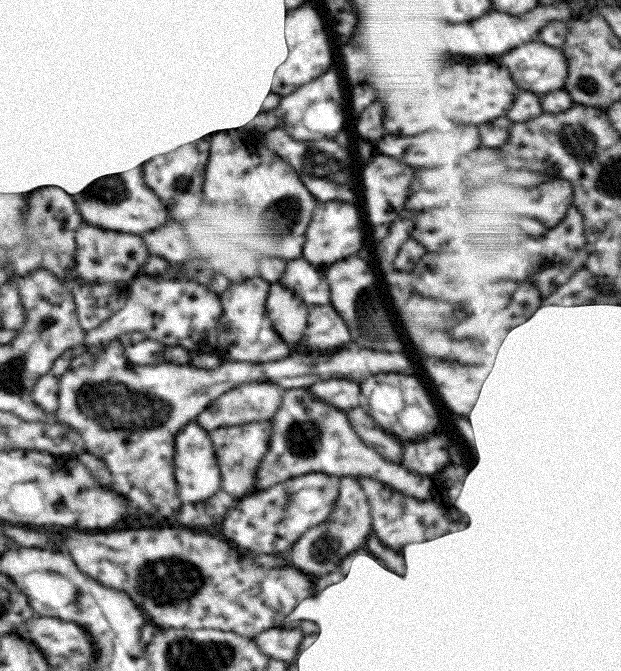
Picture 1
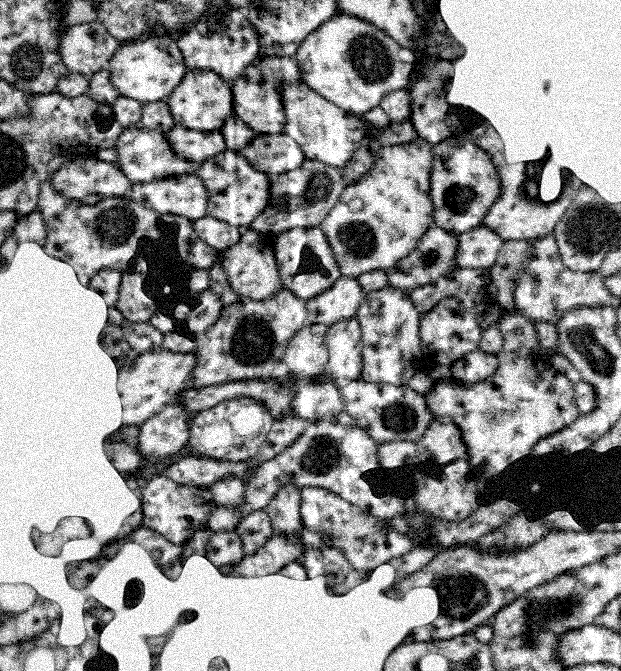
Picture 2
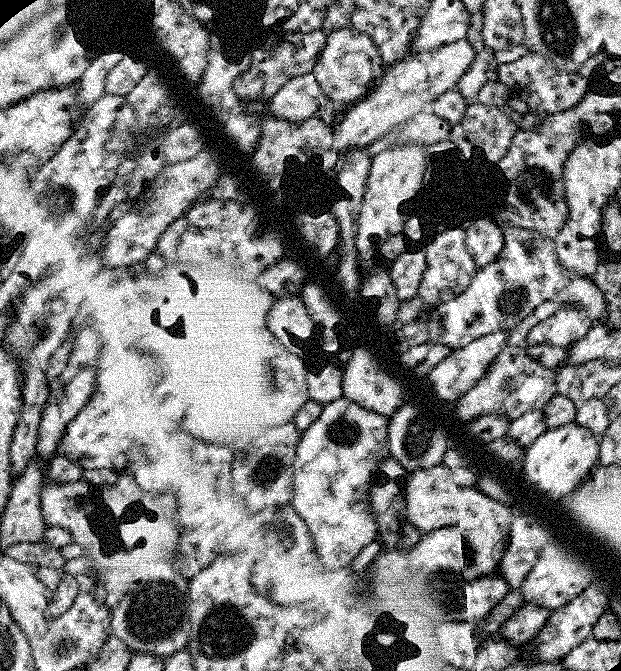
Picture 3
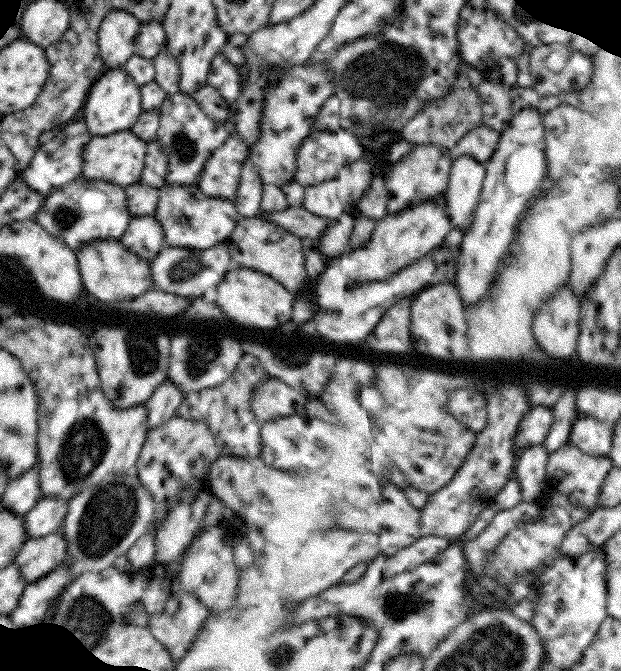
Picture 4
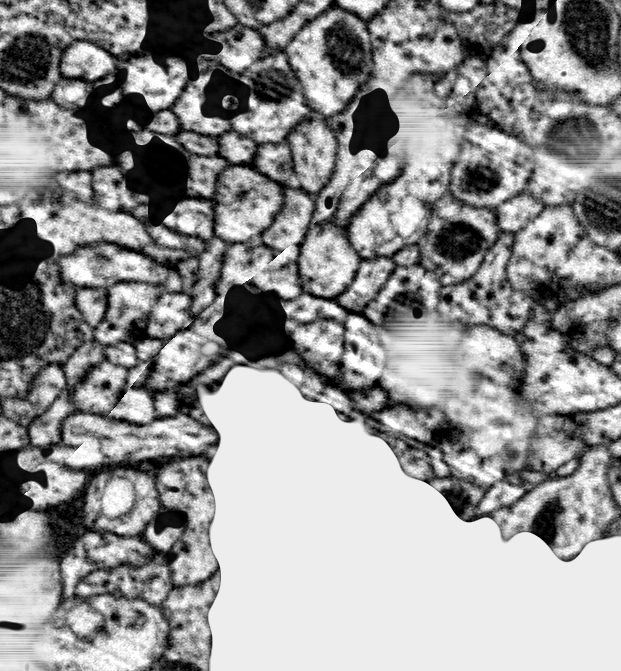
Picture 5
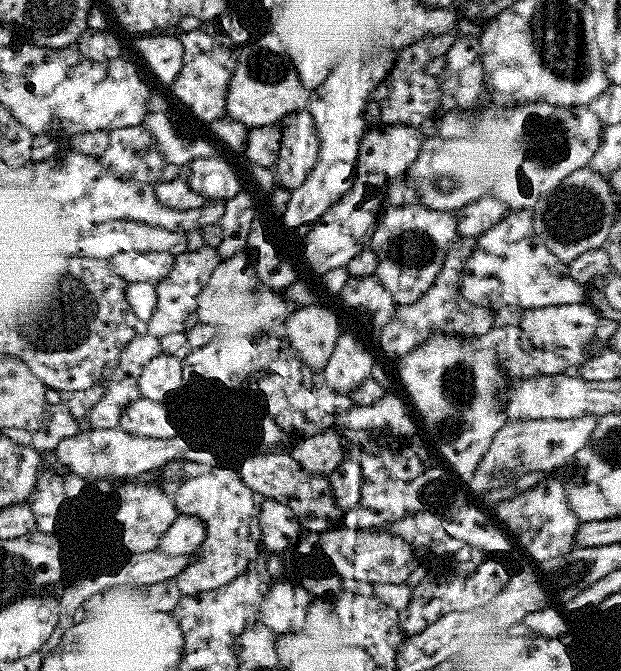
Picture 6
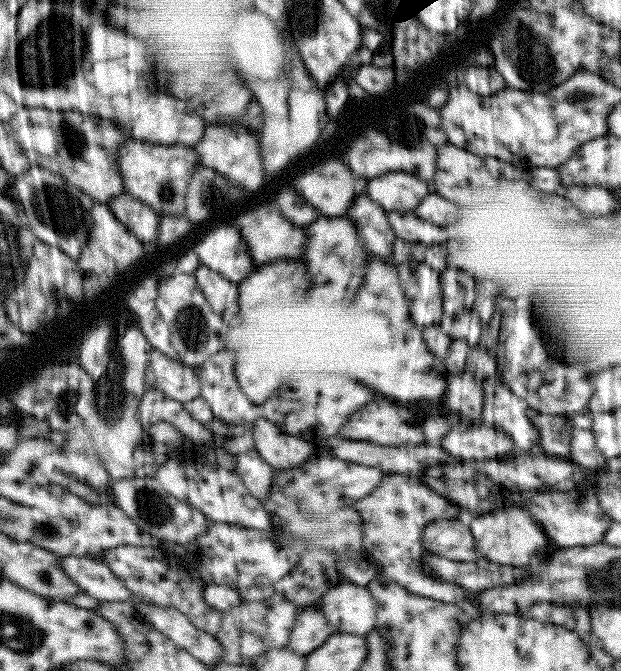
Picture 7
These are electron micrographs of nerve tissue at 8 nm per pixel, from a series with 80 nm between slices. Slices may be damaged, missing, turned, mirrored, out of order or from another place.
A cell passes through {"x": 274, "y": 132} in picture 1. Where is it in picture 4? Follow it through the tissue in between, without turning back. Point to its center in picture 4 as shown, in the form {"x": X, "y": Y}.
{"x": 189, "y": 273}

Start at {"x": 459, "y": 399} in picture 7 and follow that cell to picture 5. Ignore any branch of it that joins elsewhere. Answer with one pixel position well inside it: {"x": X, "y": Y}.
{"x": 100, "y": 386}

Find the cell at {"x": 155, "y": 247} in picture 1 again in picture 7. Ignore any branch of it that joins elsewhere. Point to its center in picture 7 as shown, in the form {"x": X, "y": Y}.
{"x": 137, "y": 218}

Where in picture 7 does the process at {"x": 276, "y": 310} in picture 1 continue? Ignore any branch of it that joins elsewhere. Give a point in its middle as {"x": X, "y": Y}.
{"x": 218, "y": 388}

